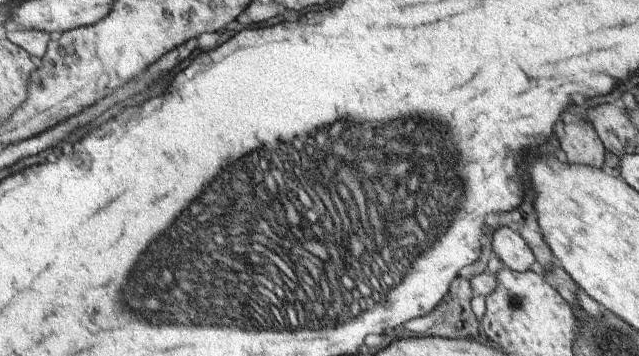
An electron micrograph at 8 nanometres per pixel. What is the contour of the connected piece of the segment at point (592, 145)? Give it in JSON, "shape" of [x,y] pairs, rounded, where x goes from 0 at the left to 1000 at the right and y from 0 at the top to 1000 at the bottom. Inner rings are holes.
{"shape":[[[919,343],[915,357],[894,346],[884,351],[884,385],[876,390],[878,416],[887,433],[889,461],[947,472],[947,421],[937,379]]]}

